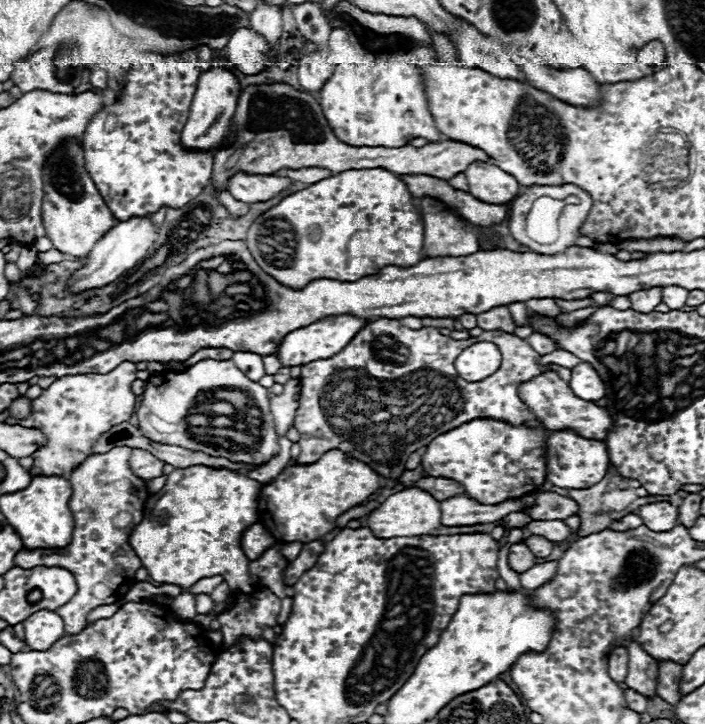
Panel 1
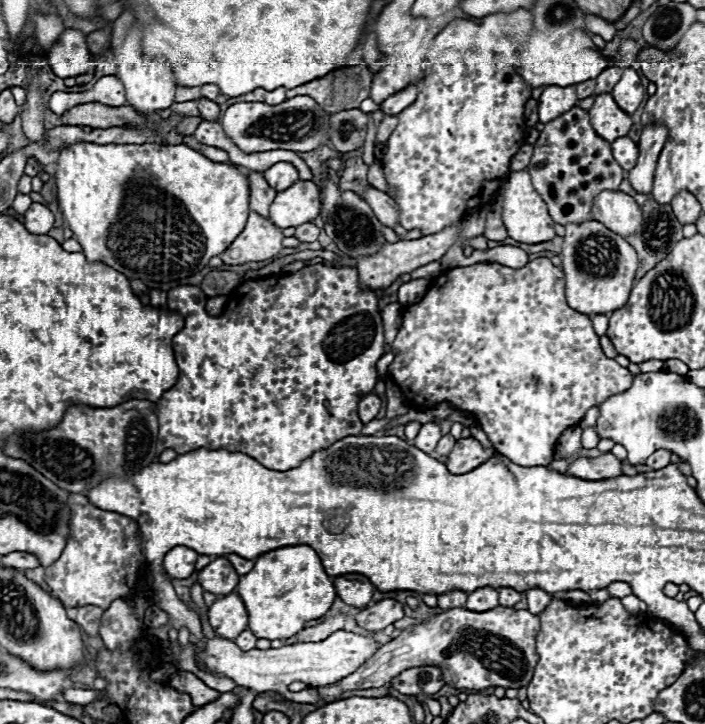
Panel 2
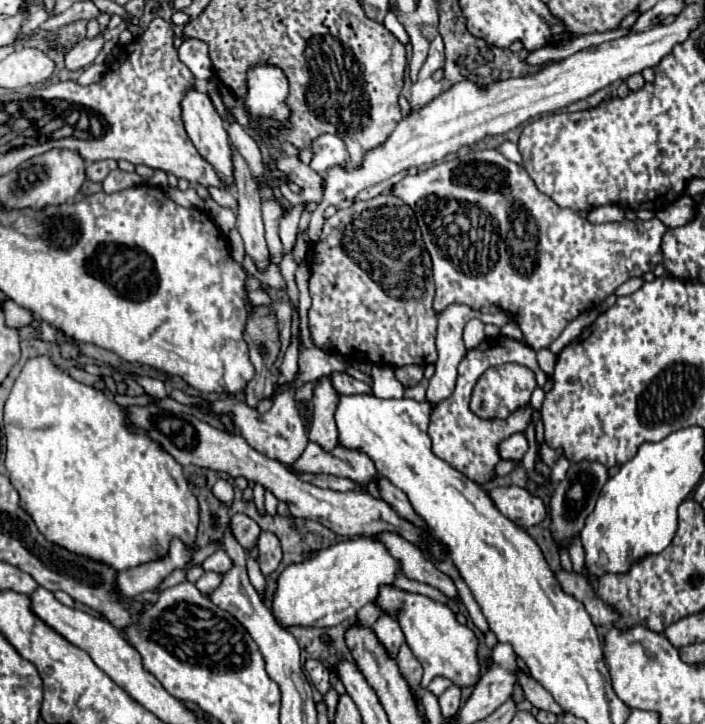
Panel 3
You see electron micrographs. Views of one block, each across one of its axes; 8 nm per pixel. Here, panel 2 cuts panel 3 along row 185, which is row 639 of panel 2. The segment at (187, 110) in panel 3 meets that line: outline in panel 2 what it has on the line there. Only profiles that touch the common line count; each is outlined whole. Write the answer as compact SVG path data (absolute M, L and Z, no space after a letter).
M236 592L218 598L210 606L208 618L216 636L226 638L226 640L234 640L240 632L246 630L246 624L248 624L246 608Z

